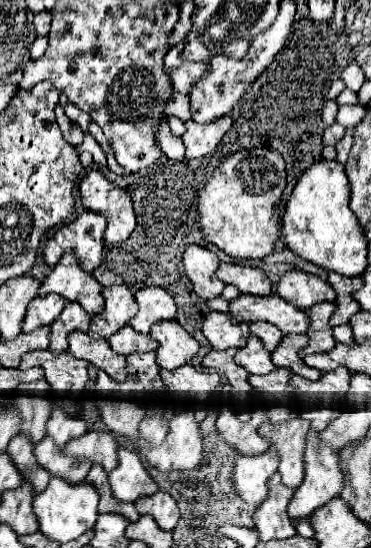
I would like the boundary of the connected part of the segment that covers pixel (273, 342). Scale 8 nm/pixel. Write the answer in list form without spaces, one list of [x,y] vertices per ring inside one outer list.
[[[251,322],[249,328],[251,328],[251,332],[253,332],[255,336],[259,336],[259,338],[263,340],[265,348],[271,350],[271,352],[277,348],[277,344],[279,344],[281,338],[283,338],[283,332],[281,332],[275,324],[269,324],[269,322]]]

